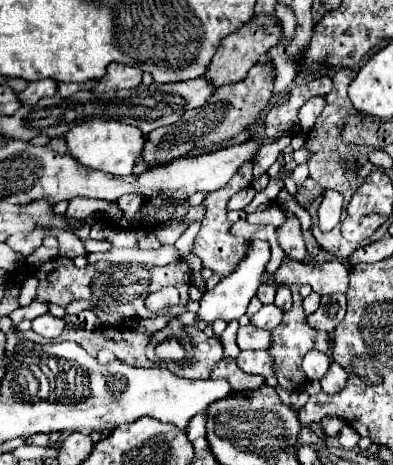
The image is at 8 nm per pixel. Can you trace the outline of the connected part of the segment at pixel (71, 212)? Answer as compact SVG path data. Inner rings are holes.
M73 198L67 206L65 218L67 220L87 220L95 212L108 212L109 219L112 222L116 222L121 217L116 202L101 202L101 200L91 200L91 198Z

